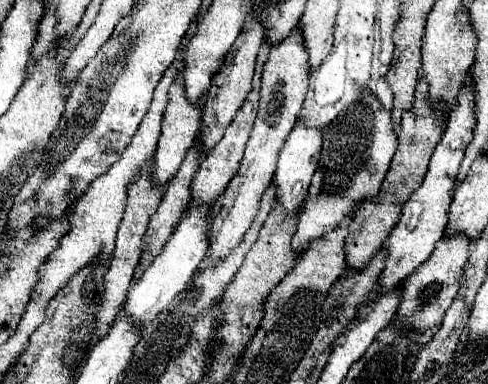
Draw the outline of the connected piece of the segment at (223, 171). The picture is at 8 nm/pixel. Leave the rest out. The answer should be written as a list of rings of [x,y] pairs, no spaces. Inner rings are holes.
[[[261,47],[259,51],[259,57],[257,57],[257,67],[255,67],[255,77],[253,77],[253,91],[247,95],[243,107],[237,111],[233,123],[227,127],[223,139],[209,151],[209,155],[201,161],[193,181],[191,181],[191,201],[193,199],[205,199],[205,203],[209,203],[209,199],[217,199],[217,195],[221,195],[225,191],[225,187],[229,185],[229,181],[233,179],[233,175],[239,171],[239,161],[243,157],[243,149],[245,149],[245,143],[251,135],[251,127],[253,127],[253,121],[255,121],[255,115],[257,115],[257,101],[259,101],[259,83],[261,83],[261,71],[263,71],[263,63],[267,59],[269,51],[265,47]]]

